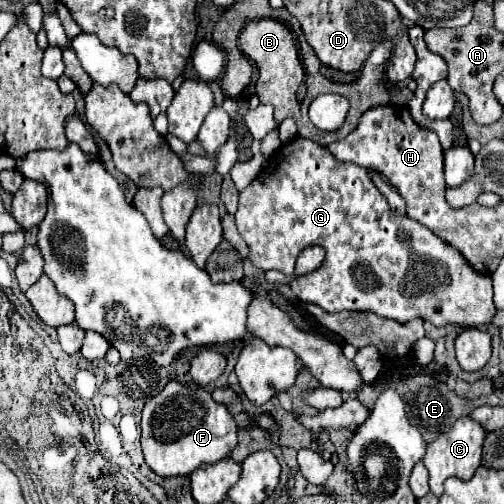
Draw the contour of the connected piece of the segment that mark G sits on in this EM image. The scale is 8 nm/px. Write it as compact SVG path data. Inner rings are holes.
M297 136L295 140L283 144L283 148L275 154L277 158L273 158L273 166L269 166L267 170L263 170L255 182L251 182L251 186L247 186L243 192L241 192L241 198L239 198L239 208L235 212L235 224L237 224L237 230L239 234L243 236L243 240L247 242L249 246L249 260L253 262L253 266L257 266L259 270L279 270L281 274L289 276L291 282L289 282L289 288L293 290L293 294L301 300L301 302L309 302L309 304L315 304L319 308L323 308L325 312L343 312L343 310L371 310L375 312L377 316L383 316L383 318L393 318L393 320L399 320L399 322L409 322L413 318L423 318L423 320L429 320L431 324L435 326L445 326L445 324L453 324L453 326L465 326L465 328L479 328L479 330L487 330L493 322L493 316L495 316L495 304L493 304L493 288L491 288L491 278L489 276L483 276L479 272L475 272L465 260L463 256L451 248L445 240L441 240L439 236L435 236L431 230L427 230L425 226L419 226L415 220L409 220L407 216L393 216L389 204L387 204L387 198L379 192L379 188L373 184L371 176L369 176L369 170L367 168L361 168L357 164L339 164L331 152L323 146L319 146L317 142L309 140L309 138L301 138ZM311 244L317 244L325 250L325 260L319 268L315 268L313 272L309 274L303 274L303 276L295 276L295 260L297 256L309 248Z

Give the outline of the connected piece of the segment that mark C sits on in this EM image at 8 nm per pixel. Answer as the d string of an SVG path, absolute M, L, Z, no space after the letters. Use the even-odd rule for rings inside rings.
M469 416L463 420L457 420L445 434L441 434L435 442L427 446L427 454L423 458L423 464L429 472L429 486L435 496L441 496L443 492L443 482L451 476L467 480L475 474L475 470L481 466L481 454L483 454L483 440L485 440L485 430L479 422L471 420Z

